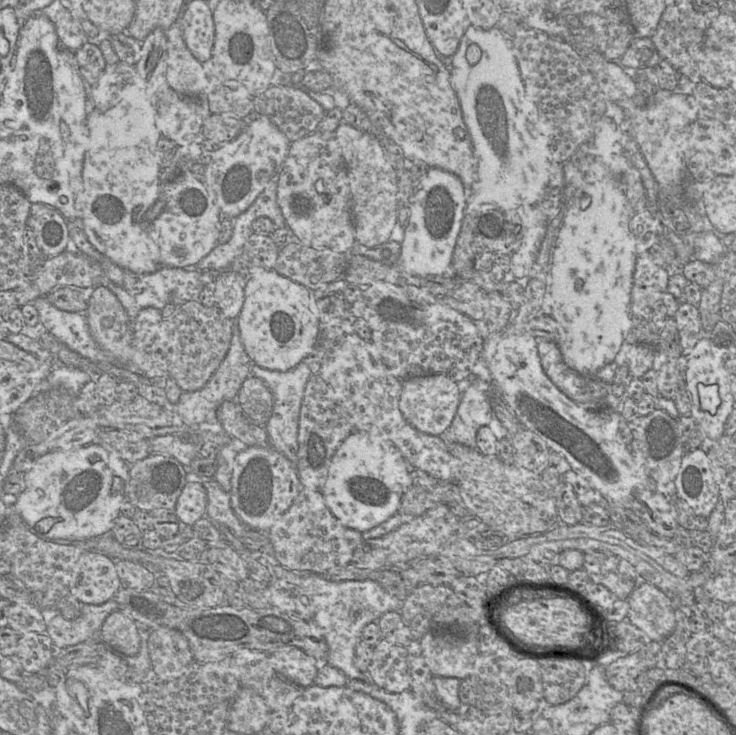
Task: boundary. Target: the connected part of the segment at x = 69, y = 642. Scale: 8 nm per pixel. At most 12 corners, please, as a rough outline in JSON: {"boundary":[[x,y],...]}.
{"boundary":[[117,603],[82,604],[80,616],[54,612],[46,633],[54,649],[96,641]]}

